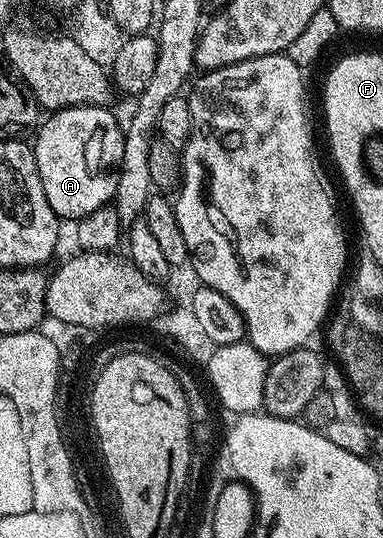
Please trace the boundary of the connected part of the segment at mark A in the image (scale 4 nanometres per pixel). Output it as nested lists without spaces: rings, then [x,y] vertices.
[[[105,106],[63,108],[36,129],[37,144],[32,145],[35,162],[39,166],[43,194],[47,194],[47,202],[51,202],[51,210],[55,210],[58,218],[78,221],[106,207],[116,197],[117,173],[125,153],[125,132],[109,110]]]

